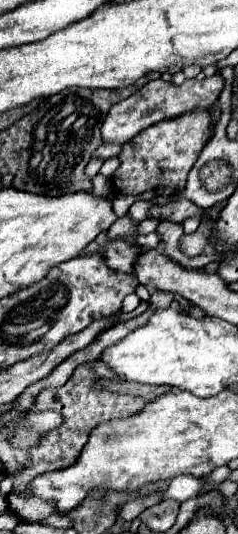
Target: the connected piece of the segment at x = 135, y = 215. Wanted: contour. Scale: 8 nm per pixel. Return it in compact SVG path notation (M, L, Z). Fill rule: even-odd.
M139 200L135 202L130 210L129 214L133 223L140 223L147 218L149 209L154 205L152 201Z

